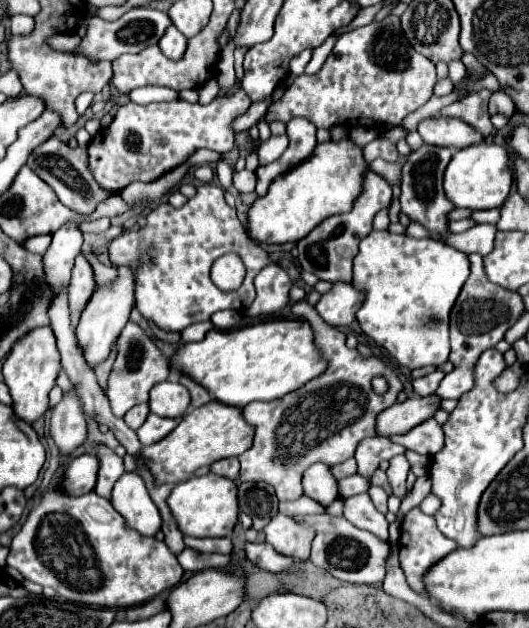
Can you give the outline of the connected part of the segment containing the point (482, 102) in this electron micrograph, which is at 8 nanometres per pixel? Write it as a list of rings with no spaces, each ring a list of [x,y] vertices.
[[[483,89],[475,94],[469,94],[461,98],[459,102],[453,102],[451,106],[445,106],[437,116],[451,116],[467,122],[471,128],[475,128],[479,134],[487,138],[493,130],[490,115],[488,114],[488,100],[491,90]]]

